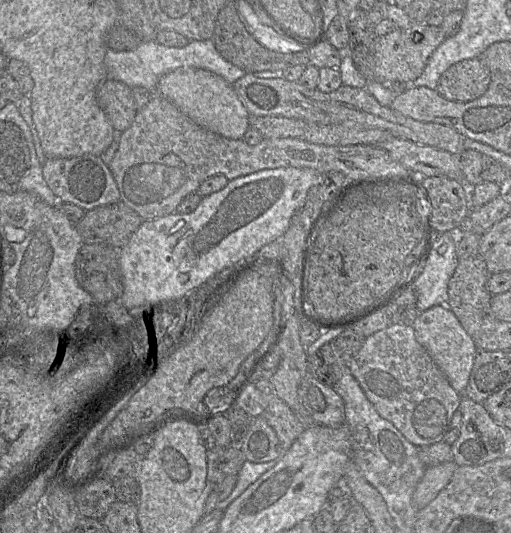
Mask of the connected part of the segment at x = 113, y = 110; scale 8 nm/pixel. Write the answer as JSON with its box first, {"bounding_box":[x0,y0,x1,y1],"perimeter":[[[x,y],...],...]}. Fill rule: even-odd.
{"bounding_box":[96,78,137,132],"perimeter":[[[106,78],[96,91],[99,107],[113,128],[124,132],[131,126],[137,108],[130,86],[112,78]]]}

